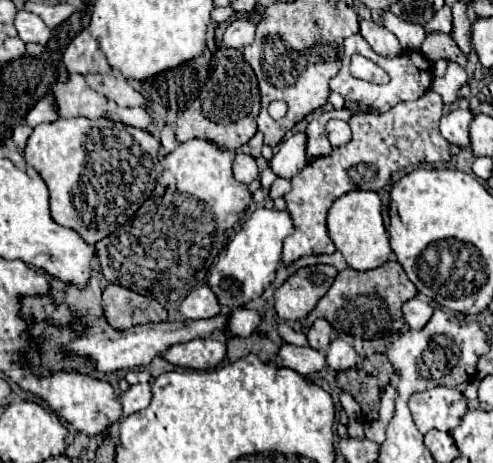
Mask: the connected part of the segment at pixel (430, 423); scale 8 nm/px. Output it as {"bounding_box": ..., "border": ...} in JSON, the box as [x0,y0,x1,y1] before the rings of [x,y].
{"bounding_box":[409,387,467,433],"border":[[[435,387],[415,393],[409,401],[409,409],[421,433],[427,433],[429,429],[453,431],[467,411],[467,399],[457,389]]]}

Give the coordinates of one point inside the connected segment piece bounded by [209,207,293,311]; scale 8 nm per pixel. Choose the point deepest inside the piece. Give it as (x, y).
(248, 265)

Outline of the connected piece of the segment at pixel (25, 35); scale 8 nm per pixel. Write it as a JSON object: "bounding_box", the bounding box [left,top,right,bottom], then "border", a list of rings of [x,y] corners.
{"bounding_box":[15,11,51,45],"border":[[[19,11],[15,17],[15,27],[19,31],[19,37],[25,43],[39,43],[45,45],[51,37],[51,29],[43,23],[43,19],[29,11]]]}

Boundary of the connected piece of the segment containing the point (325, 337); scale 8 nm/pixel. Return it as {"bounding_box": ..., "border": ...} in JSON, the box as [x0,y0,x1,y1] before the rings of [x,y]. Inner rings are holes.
{"bounding_box":[307,317,331,353],"border":[[[319,317],[307,331],[309,345],[321,353],[327,351],[327,345],[331,343],[331,325],[325,317]]]}

